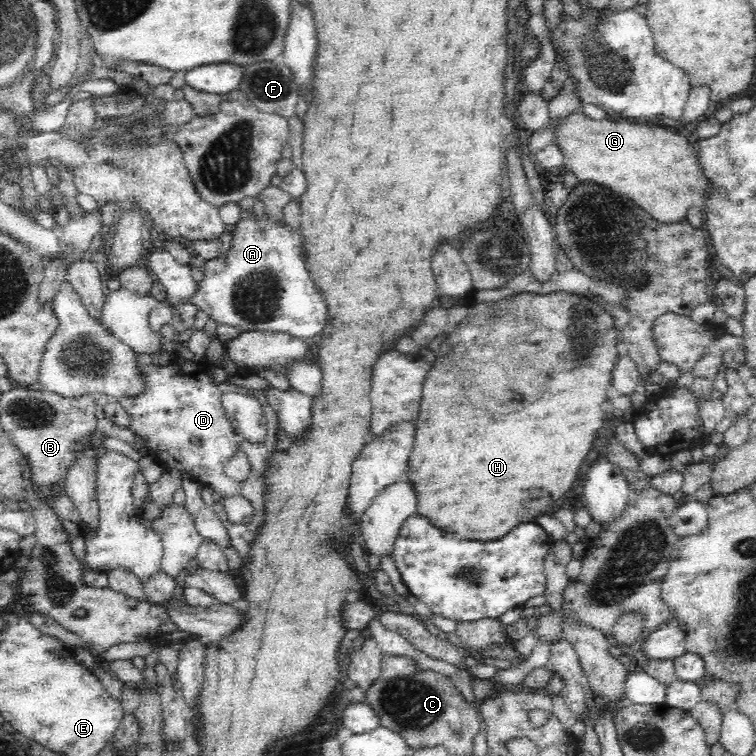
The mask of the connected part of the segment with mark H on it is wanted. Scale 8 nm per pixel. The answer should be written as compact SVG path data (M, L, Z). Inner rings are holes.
M566 291L552 294L518 293L500 300L475 303L469 307L468 314L450 332L439 346L435 363L427 372L421 405L416 423L416 444L408 464L408 483L412 484L418 498L417 514L428 518L434 528L454 532L464 540L476 540L484 543L497 542L517 528L520 524L537 523L538 517L552 512L552 506L560 503L572 488L578 476L580 464L590 450L590 444L604 424L594 424L592 420L604 420L604 410L600 402L606 402L606 388L611 384L611 372L618 356L616 351L618 332L614 324L614 313L611 309L602 308L595 297L568 293ZM532 500L532 512L520 512L520 502Z

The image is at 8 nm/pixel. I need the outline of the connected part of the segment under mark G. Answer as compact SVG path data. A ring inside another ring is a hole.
M572 111L564 118L558 118L552 124L553 143L562 151L559 167L562 173L570 172L582 183L599 184L633 200L640 208L663 223L678 221L687 216L692 206L702 208L703 200L711 191L709 182L703 176L701 166L694 148L678 129L662 126L650 126L646 121L592 120L583 111Z

